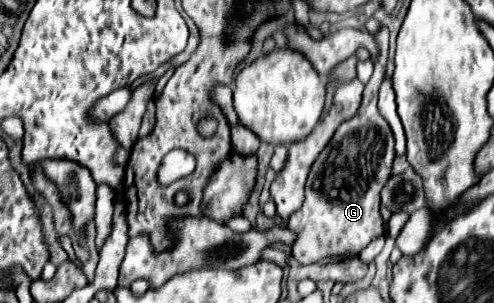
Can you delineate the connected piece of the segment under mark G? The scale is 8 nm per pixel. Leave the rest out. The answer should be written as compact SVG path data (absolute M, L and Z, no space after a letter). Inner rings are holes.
M383 25L373 37L379 53L375 61L375 73L363 91L363 103L357 115L335 131L329 145L313 163L309 173L311 187L305 191L305 203L287 221L287 227L297 235L293 243L293 257L299 263L317 263L327 257L353 259L373 237L383 233L379 193L391 175L391 163L395 159L391 127L377 109L377 93L385 79L387 65L387 27ZM317 179L321 179L319 187L315 187Z

